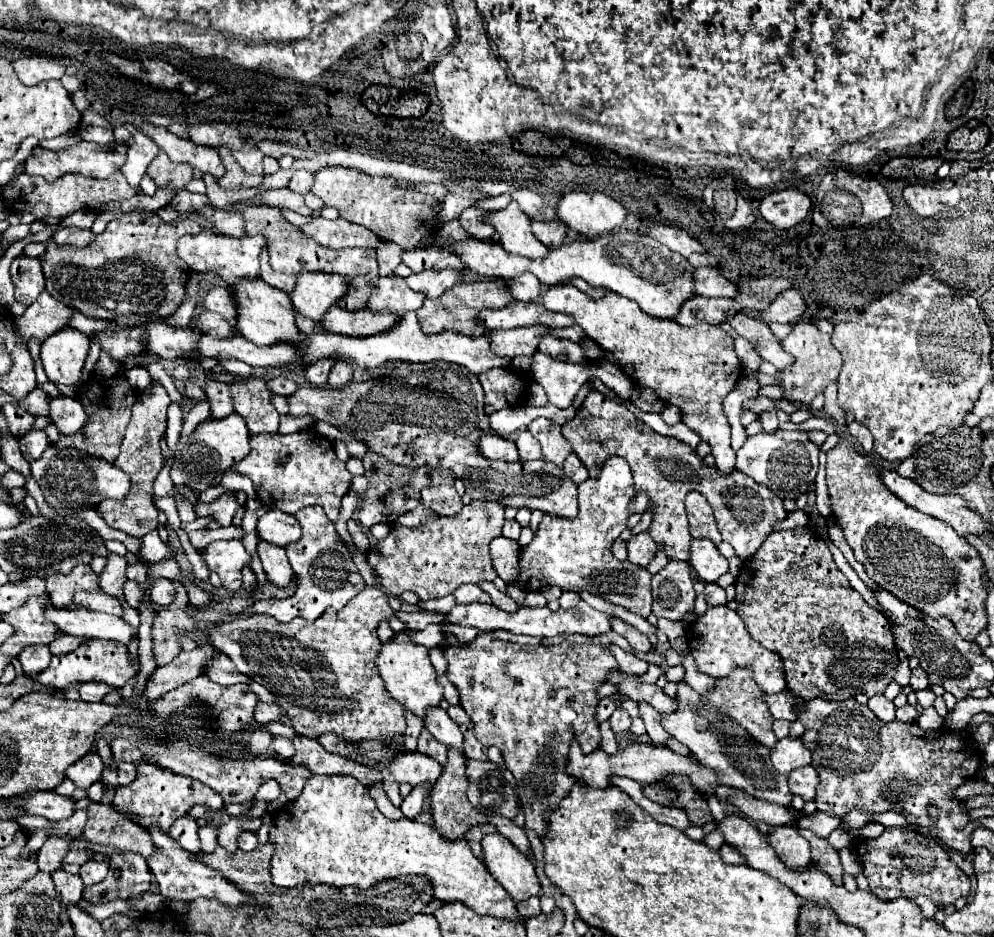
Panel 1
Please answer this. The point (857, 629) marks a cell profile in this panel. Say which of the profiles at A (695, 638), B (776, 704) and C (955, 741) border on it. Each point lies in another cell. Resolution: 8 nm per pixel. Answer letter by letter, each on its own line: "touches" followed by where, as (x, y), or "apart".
A: touches (764, 647)
B: touches (796, 696)
C: touches (828, 699)

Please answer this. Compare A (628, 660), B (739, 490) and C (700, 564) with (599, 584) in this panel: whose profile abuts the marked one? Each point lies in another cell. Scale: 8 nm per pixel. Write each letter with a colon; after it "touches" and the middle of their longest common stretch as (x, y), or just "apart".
A: apart
B: touches (629, 469)
C: apart

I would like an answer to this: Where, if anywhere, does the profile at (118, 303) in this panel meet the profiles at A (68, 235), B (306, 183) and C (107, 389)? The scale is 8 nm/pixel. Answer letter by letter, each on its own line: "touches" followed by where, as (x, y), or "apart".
A: touches (72, 245)
B: apart
C: apart

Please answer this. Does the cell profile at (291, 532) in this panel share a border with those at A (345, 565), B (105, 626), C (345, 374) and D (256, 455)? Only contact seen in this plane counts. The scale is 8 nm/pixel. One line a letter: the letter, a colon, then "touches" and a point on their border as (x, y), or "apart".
A: touches (301, 532)
B: apart
C: apart
D: touches (280, 509)

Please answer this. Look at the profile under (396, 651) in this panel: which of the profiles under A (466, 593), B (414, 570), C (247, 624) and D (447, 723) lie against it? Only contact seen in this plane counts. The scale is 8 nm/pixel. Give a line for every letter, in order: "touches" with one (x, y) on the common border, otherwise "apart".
A: apart
B: apart
C: touches (384, 681)
D: touches (427, 708)

